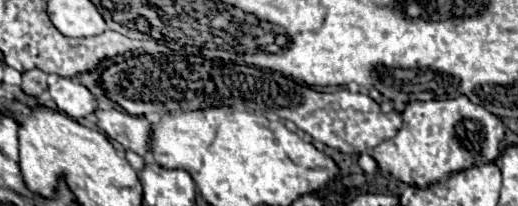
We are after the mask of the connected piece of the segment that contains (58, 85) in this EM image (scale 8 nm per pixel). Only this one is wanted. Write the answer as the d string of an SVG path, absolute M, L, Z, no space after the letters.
M59 78L49 84L49 94L57 108L71 118L85 118L99 108L97 98L77 80Z

